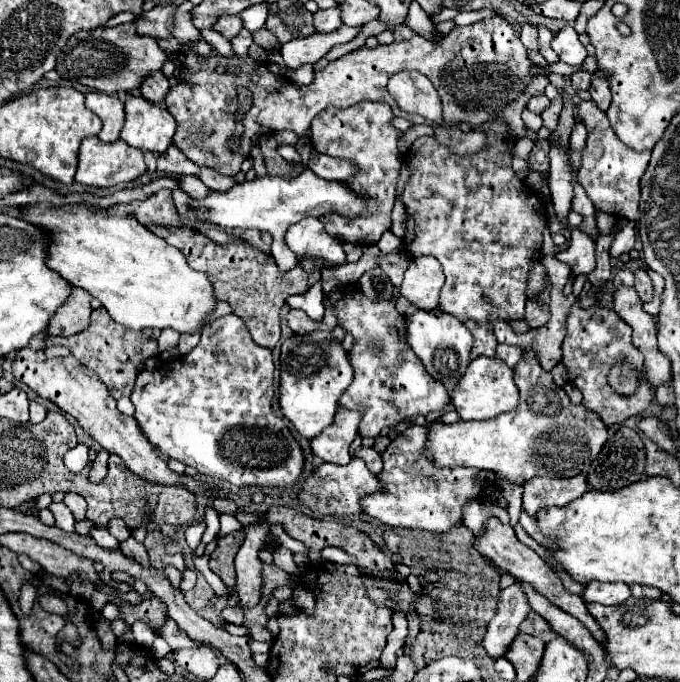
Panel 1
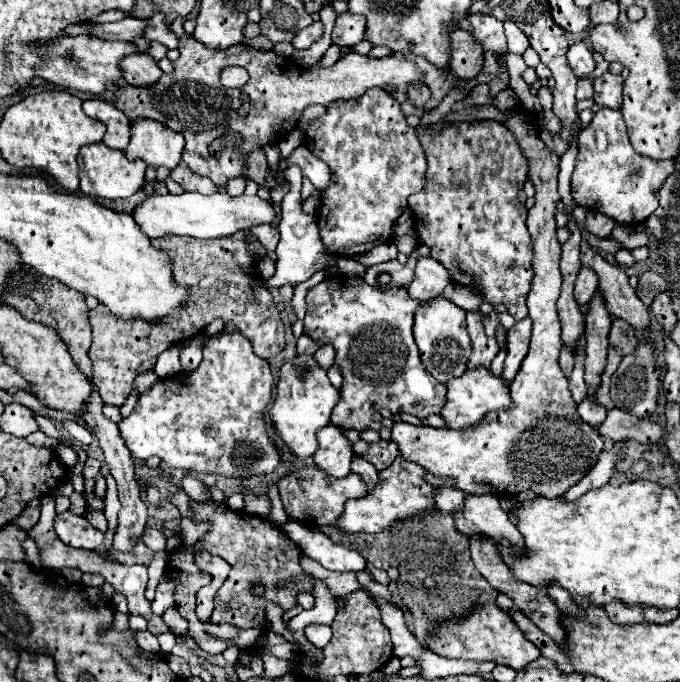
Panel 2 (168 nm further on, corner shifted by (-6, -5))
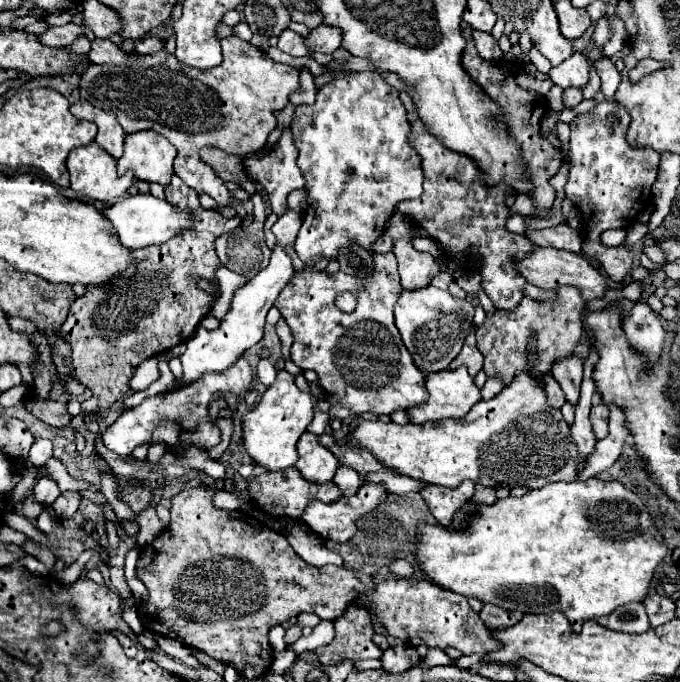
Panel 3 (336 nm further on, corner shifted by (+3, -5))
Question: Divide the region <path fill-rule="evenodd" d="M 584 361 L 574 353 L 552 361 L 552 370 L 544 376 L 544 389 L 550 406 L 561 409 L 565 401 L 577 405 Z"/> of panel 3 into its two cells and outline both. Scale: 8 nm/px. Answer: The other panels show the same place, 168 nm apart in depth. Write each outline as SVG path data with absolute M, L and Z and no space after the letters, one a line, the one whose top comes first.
M574 353L552 361L553 377L563 389L566 401L577 405L580 397L580 384L584 370L584 361Z
M548 373L548 375L544 376L543 381L548 403L550 403L550 406L561 409L566 401L561 385L554 379L553 373Z

